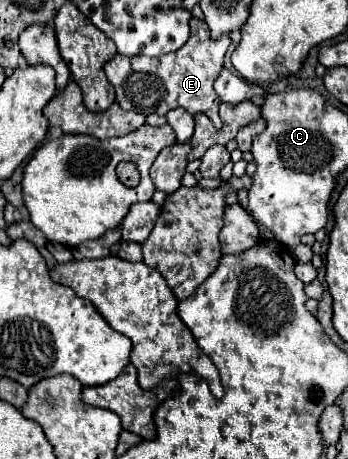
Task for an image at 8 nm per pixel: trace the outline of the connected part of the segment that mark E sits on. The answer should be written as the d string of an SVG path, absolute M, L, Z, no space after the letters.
M191 18L189 40L175 54L167 54L167 56L159 58L159 72L157 70L151 74L135 72L131 68L129 56L115 54L105 64L105 74L117 92L117 102L125 110L137 110L145 116L157 112L163 116L169 110L181 106L189 114L197 114L197 112L207 114L211 118L211 122L215 124L215 128L221 128L223 126L223 120L219 118L221 100L217 98L217 94L213 90L213 82L217 80L219 72L223 70L223 58L225 58L229 44L231 44L229 36L221 36L219 40L213 40L209 36L209 28L203 20Z

